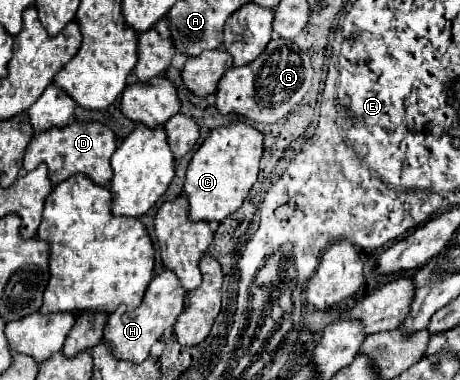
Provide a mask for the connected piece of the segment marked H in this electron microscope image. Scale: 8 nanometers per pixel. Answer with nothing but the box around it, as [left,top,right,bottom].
[104,269,186,363]

